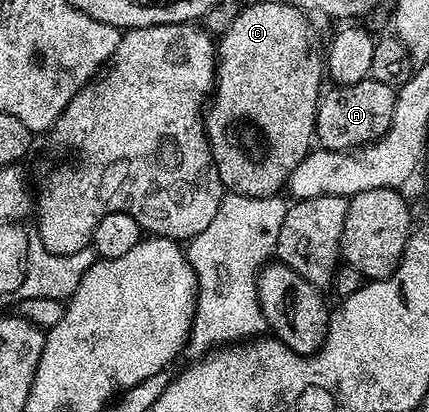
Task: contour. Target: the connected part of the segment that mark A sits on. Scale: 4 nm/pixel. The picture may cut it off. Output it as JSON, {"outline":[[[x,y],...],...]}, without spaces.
{"outline":[[[371,79],[362,83],[332,87],[321,96],[316,109],[316,136],[321,149],[358,149],[362,145],[378,140],[390,127],[394,115],[396,90],[386,83]]]}

